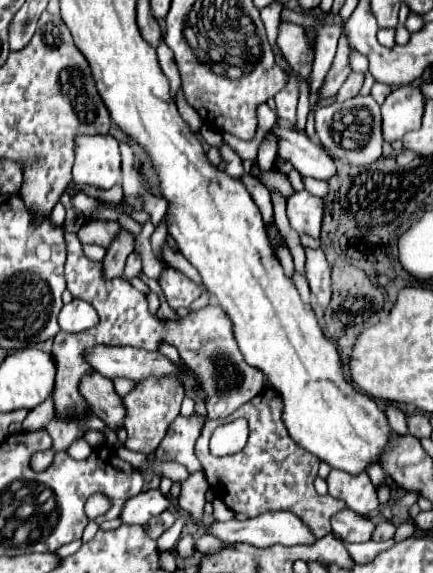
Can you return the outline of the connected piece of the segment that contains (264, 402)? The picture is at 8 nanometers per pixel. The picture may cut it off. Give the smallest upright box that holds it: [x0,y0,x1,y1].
[195,387,347,537]

